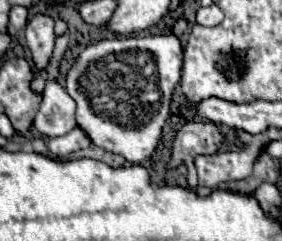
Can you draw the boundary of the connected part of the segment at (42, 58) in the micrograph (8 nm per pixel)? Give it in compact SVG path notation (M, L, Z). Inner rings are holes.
M34 16L30 18L26 26L26 42L32 52L32 62L34 62L34 80L32 80L32 90L36 94L42 94L44 90L44 68L48 66L52 48L54 48L54 20L50 16Z

